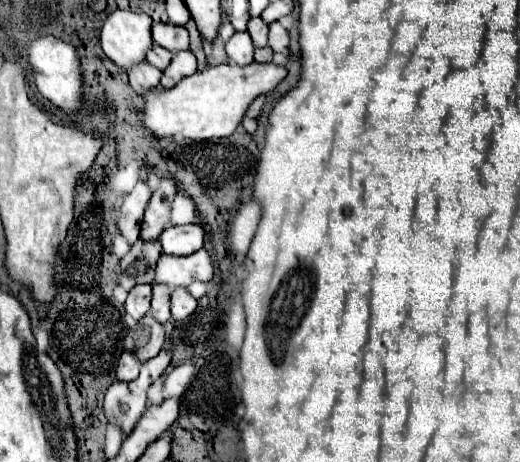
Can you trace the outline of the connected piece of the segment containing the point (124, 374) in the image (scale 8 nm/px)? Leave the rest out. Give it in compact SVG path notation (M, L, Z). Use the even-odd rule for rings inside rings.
M122 352L120 360L118 360L118 368L116 368L116 376L118 380L124 380L124 382L130 382L138 376L140 372L140 360L132 354L132 352Z

